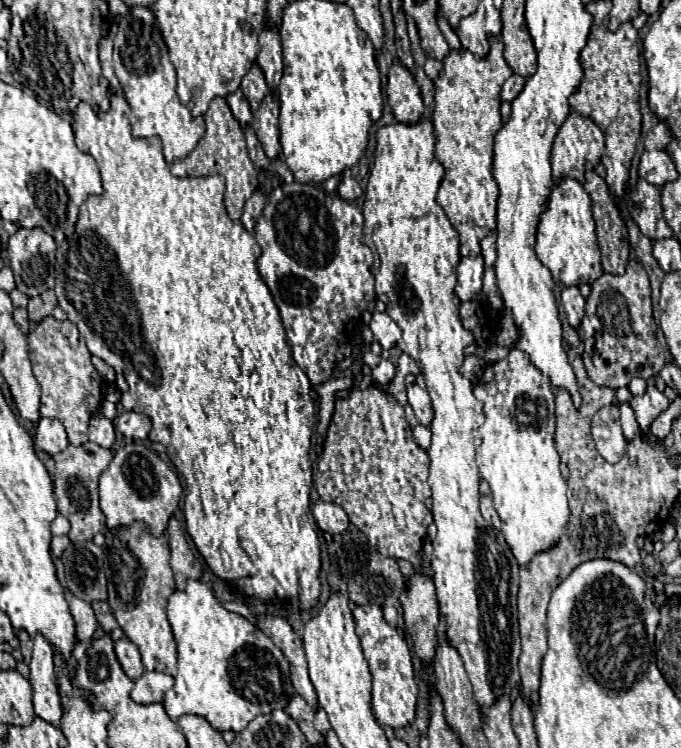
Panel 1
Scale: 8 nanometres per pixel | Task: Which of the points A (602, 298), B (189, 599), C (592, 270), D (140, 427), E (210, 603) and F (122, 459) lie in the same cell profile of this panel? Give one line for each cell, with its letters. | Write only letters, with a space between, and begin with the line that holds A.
A
B E
C
D
F

